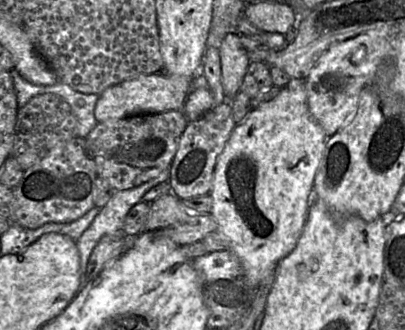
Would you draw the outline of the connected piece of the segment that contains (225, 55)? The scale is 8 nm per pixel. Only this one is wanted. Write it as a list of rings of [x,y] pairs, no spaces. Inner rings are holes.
[[[233,32],[223,38],[219,54],[224,94],[226,100],[231,100],[239,92],[251,60],[247,49]]]

